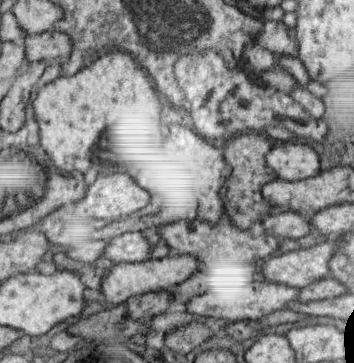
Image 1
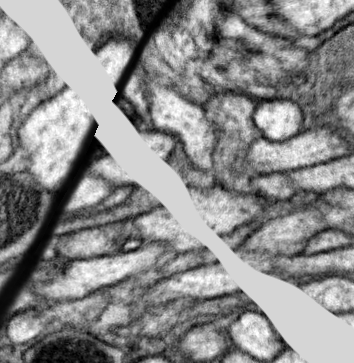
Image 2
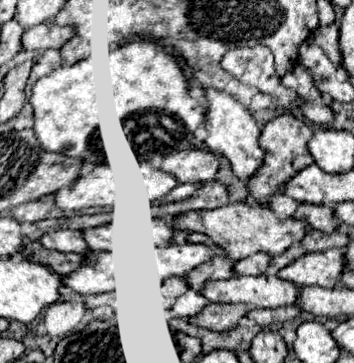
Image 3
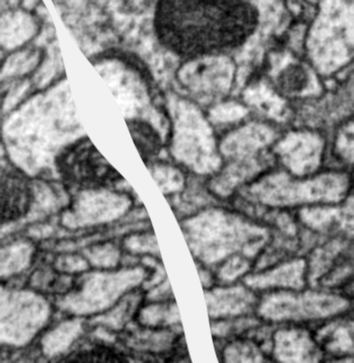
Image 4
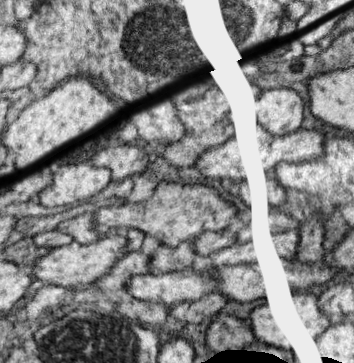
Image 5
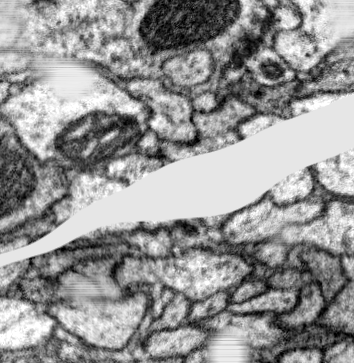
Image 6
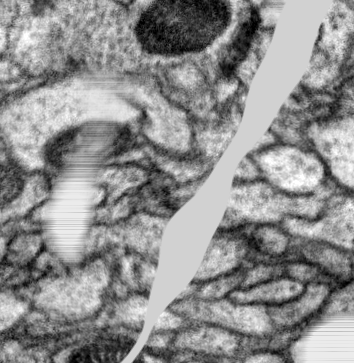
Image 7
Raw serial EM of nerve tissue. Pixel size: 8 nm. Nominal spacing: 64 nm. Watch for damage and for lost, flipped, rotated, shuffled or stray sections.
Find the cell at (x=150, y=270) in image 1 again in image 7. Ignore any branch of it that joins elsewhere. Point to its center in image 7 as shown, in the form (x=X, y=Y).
(x=63, y=300)

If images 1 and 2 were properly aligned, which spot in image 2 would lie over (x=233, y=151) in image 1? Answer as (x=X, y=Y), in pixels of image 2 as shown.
(x=222, y=113)

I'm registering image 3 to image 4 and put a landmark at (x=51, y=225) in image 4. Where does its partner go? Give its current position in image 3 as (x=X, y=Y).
(x=38, y=207)

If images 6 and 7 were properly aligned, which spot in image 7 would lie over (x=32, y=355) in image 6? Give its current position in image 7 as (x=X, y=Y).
(x=13, y=339)

